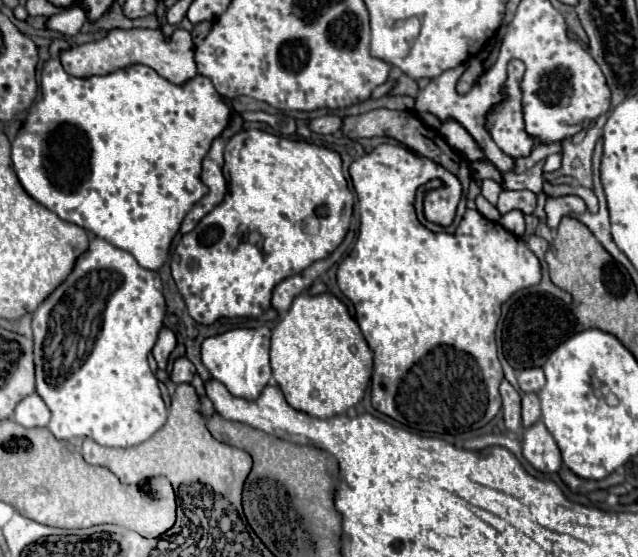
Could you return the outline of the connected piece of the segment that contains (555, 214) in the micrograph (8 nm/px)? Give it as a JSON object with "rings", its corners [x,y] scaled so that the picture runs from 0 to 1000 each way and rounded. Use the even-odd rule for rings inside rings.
{"rings":[[[881,350],[881,354],[859,354],[856,368],[856,400],[862,411],[871,411],[878,393],[884,386],[897,386],[897,382],[915,382],[918,379],[918,364],[912,354],[906,350]]]}

